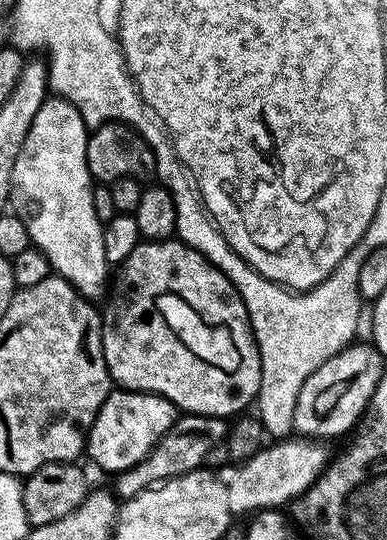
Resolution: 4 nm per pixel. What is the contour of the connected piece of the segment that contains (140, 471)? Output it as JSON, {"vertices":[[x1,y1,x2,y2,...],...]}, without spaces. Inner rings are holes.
{"vertices":[[182,414,169,432,153,446,151,453,143,457,143,461,131,465,131,469,122,471,116,476,116,498,121,501,130,499,148,491,151,487,167,482,168,479,198,470,205,462,207,449,211,449,211,445,222,442,226,434,227,423,222,416]]}

